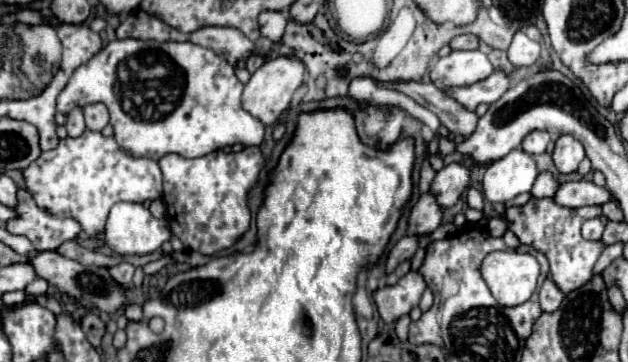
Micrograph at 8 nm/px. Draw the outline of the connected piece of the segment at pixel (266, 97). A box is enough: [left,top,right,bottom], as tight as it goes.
[242,57,306,127]

